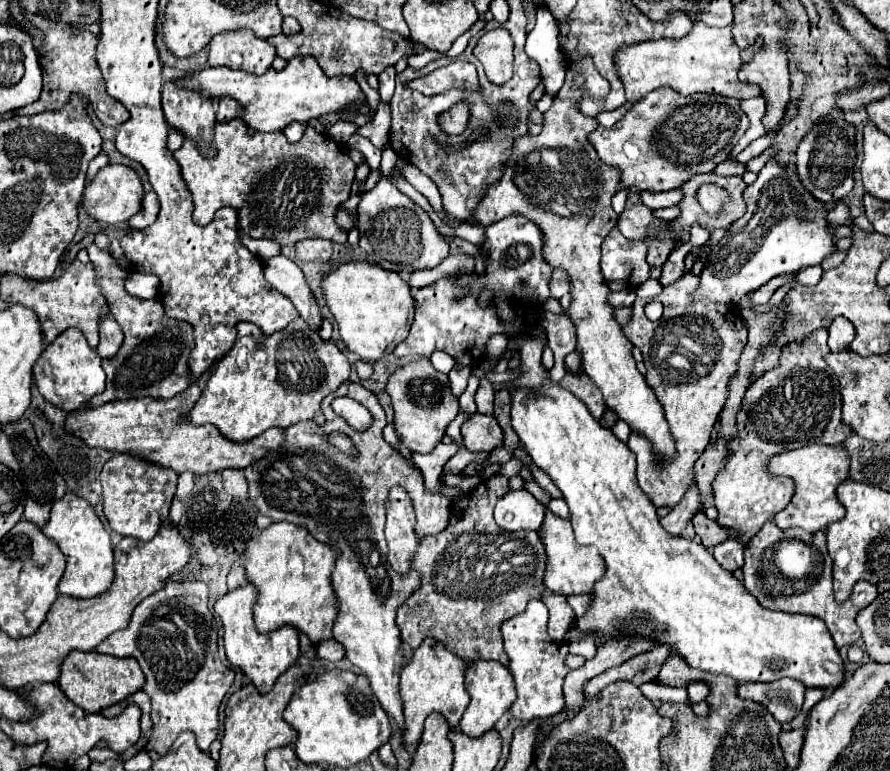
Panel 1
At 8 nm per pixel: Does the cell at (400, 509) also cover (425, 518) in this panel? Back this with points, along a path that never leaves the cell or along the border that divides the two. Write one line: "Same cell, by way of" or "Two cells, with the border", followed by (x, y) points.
Two cells, with the border (406, 491), (408, 493), (408, 496), (410, 497), (411, 505), (414, 509), (414, 514), (416, 514), (416, 526), (414, 526), (414, 530), (417, 536)

